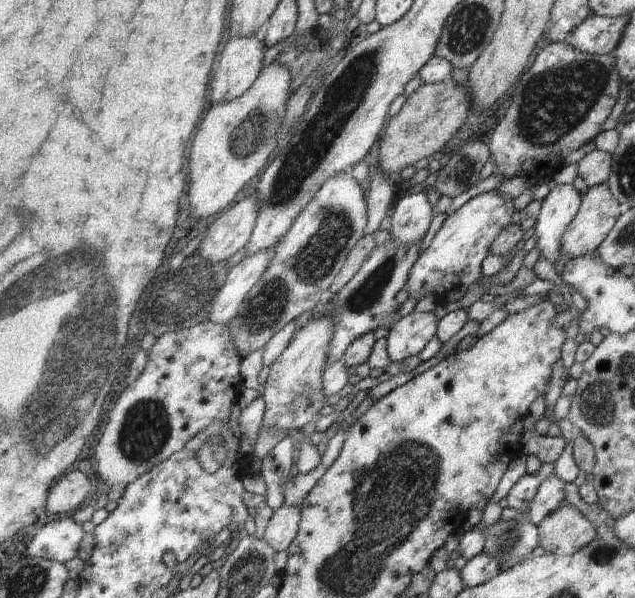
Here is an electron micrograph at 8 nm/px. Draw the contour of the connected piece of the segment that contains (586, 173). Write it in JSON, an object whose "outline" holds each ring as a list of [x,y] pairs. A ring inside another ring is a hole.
{"outline":[[[592,147],[586,150],[578,160],[576,175],[583,180],[583,183],[589,189],[606,182],[609,169],[610,155]]]}

